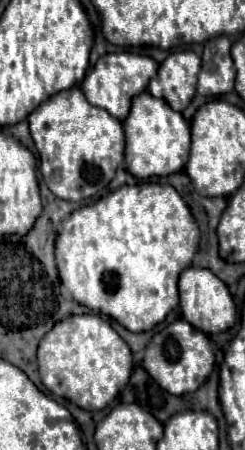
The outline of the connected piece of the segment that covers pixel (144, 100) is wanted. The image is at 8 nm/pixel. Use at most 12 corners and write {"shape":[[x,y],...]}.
{"shape":[[148,91],[124,119],[126,169],[166,177],[184,169],[190,127]]}

